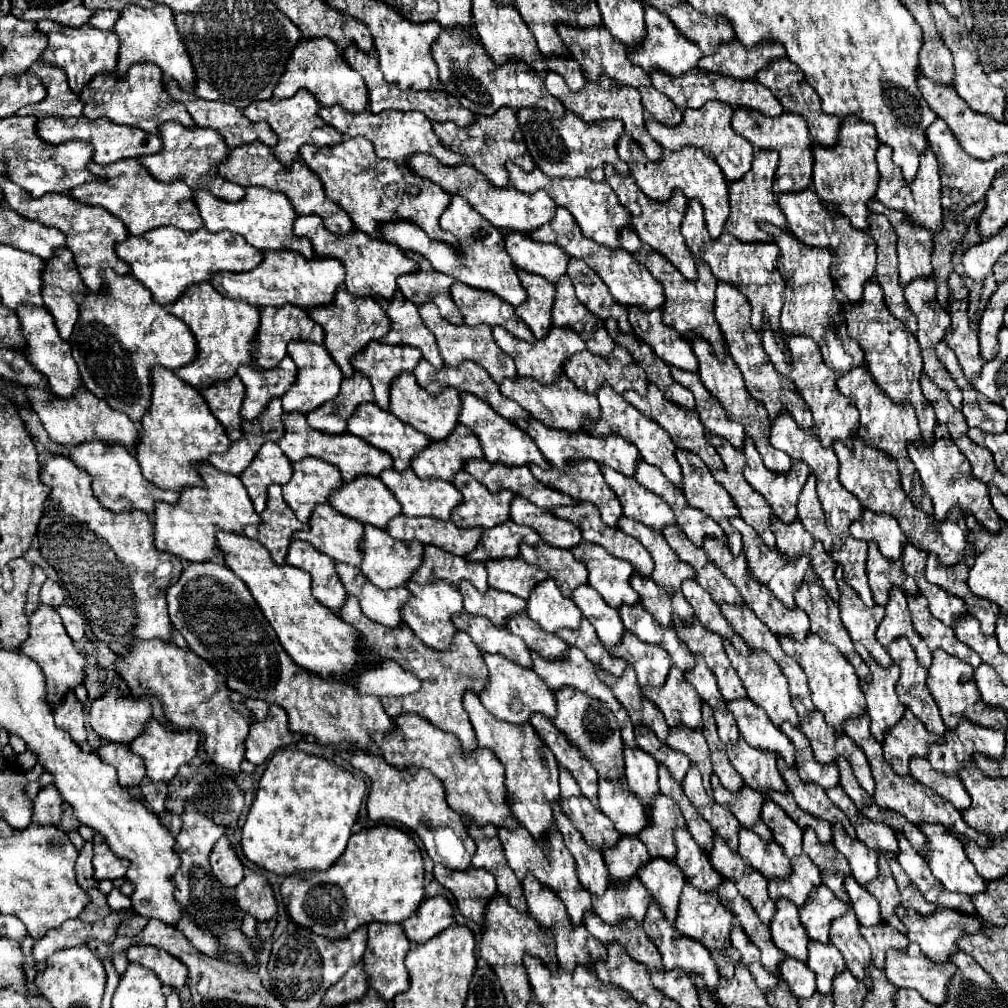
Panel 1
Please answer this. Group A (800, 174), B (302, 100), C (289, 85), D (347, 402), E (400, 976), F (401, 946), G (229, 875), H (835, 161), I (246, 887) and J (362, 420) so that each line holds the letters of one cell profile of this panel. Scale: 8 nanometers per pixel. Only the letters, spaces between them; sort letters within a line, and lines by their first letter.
A
B
C
D
E F
G
H
I
J

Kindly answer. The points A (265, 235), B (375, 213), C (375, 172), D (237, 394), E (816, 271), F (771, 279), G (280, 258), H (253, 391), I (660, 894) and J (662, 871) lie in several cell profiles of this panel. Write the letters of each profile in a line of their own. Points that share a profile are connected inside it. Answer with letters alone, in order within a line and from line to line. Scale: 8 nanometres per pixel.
A
B C
D
E
F
G
H
I J

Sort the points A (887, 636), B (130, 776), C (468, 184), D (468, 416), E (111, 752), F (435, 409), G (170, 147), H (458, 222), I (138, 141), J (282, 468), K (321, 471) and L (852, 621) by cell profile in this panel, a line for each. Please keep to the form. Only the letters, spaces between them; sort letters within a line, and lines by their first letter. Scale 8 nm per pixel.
A
B E
C
D
F
G
H
I
J
K
L

